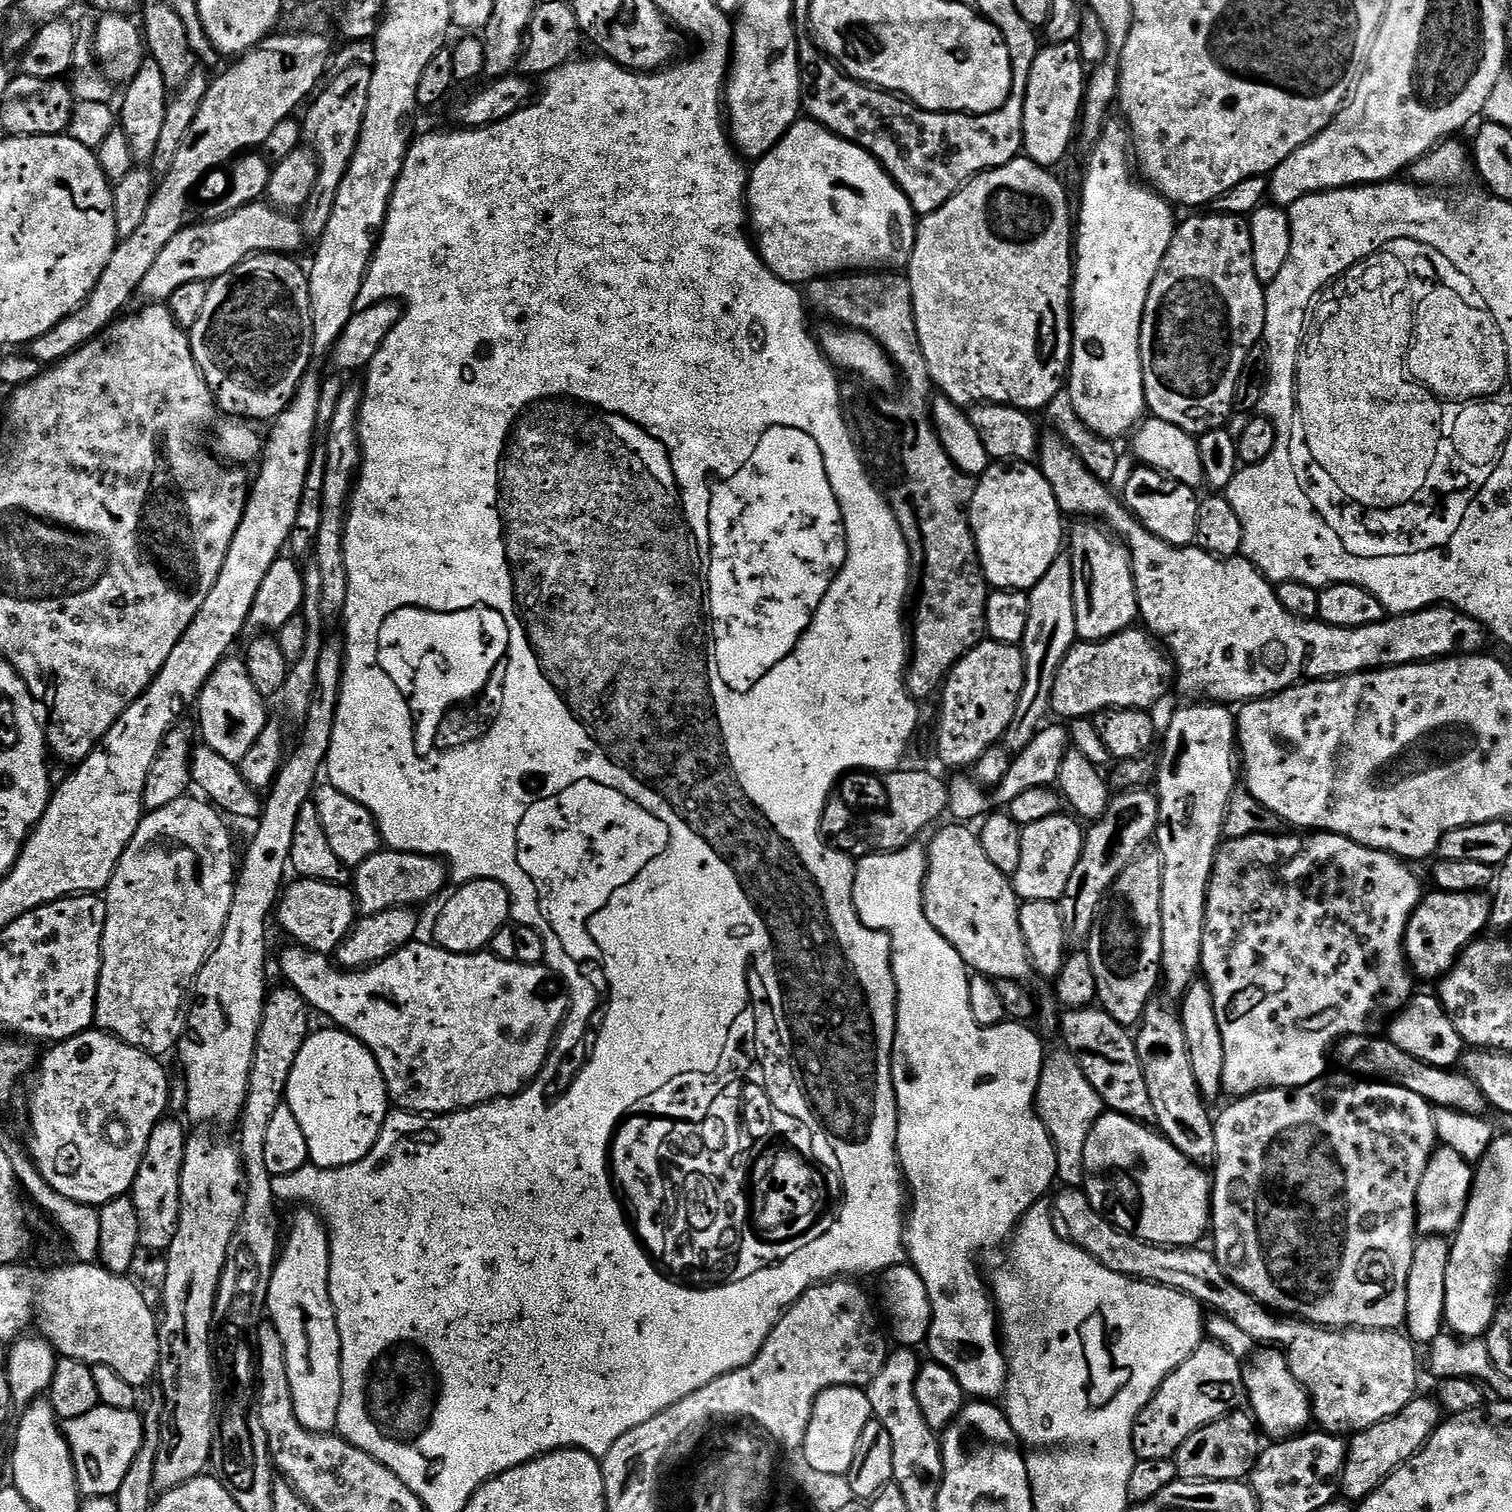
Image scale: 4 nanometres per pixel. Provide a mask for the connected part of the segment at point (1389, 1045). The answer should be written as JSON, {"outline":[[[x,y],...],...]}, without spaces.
{"outline":[[[1376,1034],[1367,1036],[1346,1036],[1334,1049],[1334,1060],[1341,1064],[1344,1068],[1349,1068],[1349,1073],[1355,1074],[1360,1078],[1371,1078],[1376,1082],[1393,1084],[1394,1086],[1402,1086],[1402,1090],[1411,1090],[1414,1094],[1418,1094],[1422,1098],[1426,1098],[1428,1103],[1437,1108],[1453,1108],[1462,1114],[1470,1114],[1471,1116],[1484,1116],[1489,1111],[1490,1105],[1487,1098],[1482,1094],[1482,1090],[1478,1090],[1478,1086],[1474,1086],[1474,1082],[1470,1082],[1470,1078],[1465,1076],[1459,1070],[1445,1070],[1435,1068],[1429,1064],[1422,1063],[1418,1058],[1414,1058],[1410,1054],[1406,1054],[1406,1050],[1398,1050],[1398,1046],[1394,1046],[1394,1042],[1387,1038],[1381,1038]]]}

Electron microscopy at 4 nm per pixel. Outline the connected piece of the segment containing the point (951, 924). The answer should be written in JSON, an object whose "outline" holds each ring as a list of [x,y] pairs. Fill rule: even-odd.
{"outline":[[[952,822],[949,825],[949,828],[942,829],[929,844],[926,844],[928,869],[924,875],[924,916],[930,922],[930,926],[934,926],[934,930],[938,930],[938,934],[942,934],[942,938],[946,938],[946,942],[950,942],[950,946],[954,946],[954,950],[958,950],[958,954],[964,959],[965,965],[973,973],[989,978],[1024,982],[1027,976],[1031,977],[1033,975],[1033,971],[1031,964],[1028,962],[1028,951],[1025,949],[1025,942],[1020,930],[1020,904],[1015,890],[1012,889],[1011,879],[1004,876],[1002,870],[998,870],[998,866],[994,866],[994,862],[990,862],[990,858],[986,858],[986,850],[982,850],[979,835],[973,829],[972,832],[968,829],[971,827],[960,822]]]}

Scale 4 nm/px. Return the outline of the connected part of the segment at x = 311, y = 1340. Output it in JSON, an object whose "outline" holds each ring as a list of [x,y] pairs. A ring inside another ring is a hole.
{"outline":[[[297,1207],[297,1212],[286,1220],[286,1235],[280,1255],[268,1283],[266,1316],[281,1336],[285,1352],[286,1374],[293,1396],[293,1412],[306,1430],[328,1434],[335,1429],[338,1406],[342,1398],[342,1370],[340,1369],[340,1335],[336,1325],[334,1306],[330,1298],[330,1246],[328,1230],[323,1220],[311,1207]]]}

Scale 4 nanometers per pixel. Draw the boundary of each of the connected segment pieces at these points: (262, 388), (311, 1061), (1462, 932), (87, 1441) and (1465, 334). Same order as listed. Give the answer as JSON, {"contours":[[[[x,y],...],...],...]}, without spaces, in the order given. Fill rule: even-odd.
{"contours":[[[[262,252],[255,256],[249,256],[234,270],[222,274],[218,279],[208,284],[206,303],[204,303],[202,314],[198,322],[190,329],[190,339],[192,341],[192,353],[196,359],[196,364],[200,368],[200,373],[204,375],[204,381],[210,386],[212,396],[216,400],[217,409],[221,413],[229,412],[227,415],[232,418],[247,418],[249,421],[268,420],[275,421],[276,417],[286,410],[286,406],[294,398],[296,387],[300,384],[305,372],[309,371],[310,362],[313,363],[312,354],[312,323],[310,322],[310,290],[308,289],[308,273],[302,267],[295,264],[293,257],[288,254],[278,252]]],[[[327,1027],[308,1035],[294,1058],[284,1091],[288,1109],[302,1126],[308,1159],[321,1170],[350,1166],[366,1158],[390,1111],[388,1087],[372,1051],[344,1029]]],[[[1432,890],[1432,893],[1421,899],[1414,914],[1408,917],[1408,925],[1404,931],[1404,958],[1413,977],[1424,980],[1439,981],[1456,965],[1456,957],[1481,935],[1485,927],[1489,927],[1492,918],[1492,902],[1484,892],[1442,892]]],[[[101,1406],[90,1410],[90,1414],[82,1414],[82,1418],[63,1421],[62,1436],[72,1451],[81,1497],[112,1498],[115,1497],[118,1486],[122,1486],[122,1478],[126,1478],[126,1470],[130,1470],[142,1446],[144,1422],[139,1411],[127,1412]]],[[[1446,296],[1446,302],[1438,300],[1438,318],[1434,318],[1434,310],[1430,302],[1420,304],[1420,328],[1416,328],[1417,349],[1415,351],[1415,367],[1412,372],[1420,376],[1420,380],[1428,380],[1440,396],[1452,396],[1452,400],[1468,400],[1468,396],[1484,396],[1484,392],[1496,392],[1496,388],[1509,387],[1508,368],[1510,362],[1506,358],[1506,342],[1487,308],[1484,312],[1474,312],[1462,304],[1458,296]]]]}

